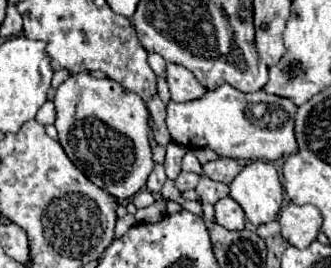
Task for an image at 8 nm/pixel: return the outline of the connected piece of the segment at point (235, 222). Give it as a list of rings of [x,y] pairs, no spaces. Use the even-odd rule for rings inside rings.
[[[223,197],[215,203],[215,221],[231,231],[243,229],[245,227],[245,213],[235,199]]]

